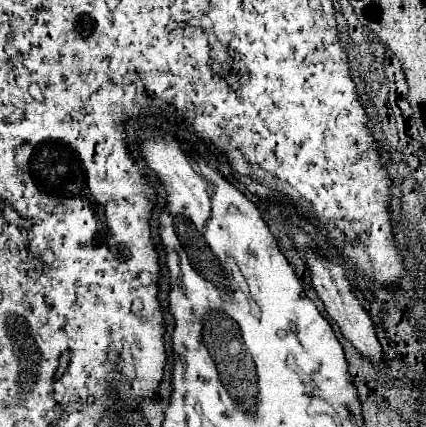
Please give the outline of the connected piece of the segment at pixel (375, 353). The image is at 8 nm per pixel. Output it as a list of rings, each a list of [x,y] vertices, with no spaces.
[[[310,251],[306,253],[306,263],[310,265],[310,271],[312,271],[312,285],[320,297],[320,301],[324,303],[324,309],[330,315],[330,319],[336,321],[336,325],[340,327],[340,333],[358,349],[358,353],[362,357],[366,357],[378,371],[382,371],[384,369],[384,355],[382,355],[382,347],[376,339],[374,325],[372,325],[370,317],[366,315],[366,311],[362,309],[362,305],[358,303],[358,299],[352,295],[350,283],[344,277],[344,269],[336,261],[320,259]]]

